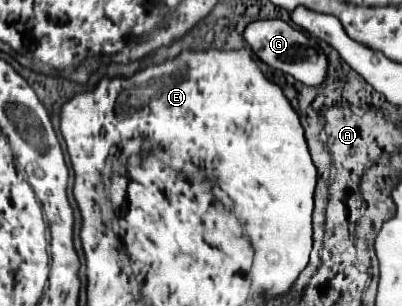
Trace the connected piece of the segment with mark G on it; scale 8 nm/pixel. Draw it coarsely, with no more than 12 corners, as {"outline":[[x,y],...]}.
{"outline":[[281,19],[247,25],[243,39],[271,69],[323,83],[317,39]]}

